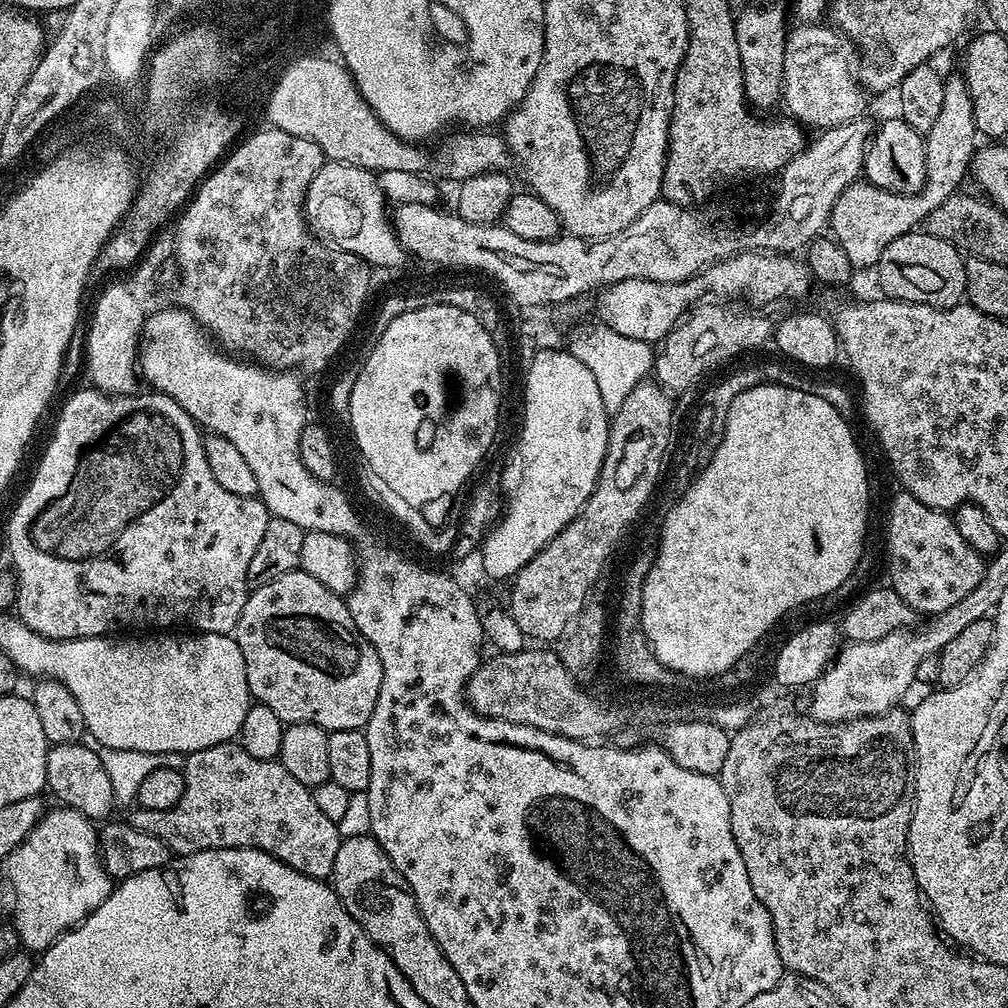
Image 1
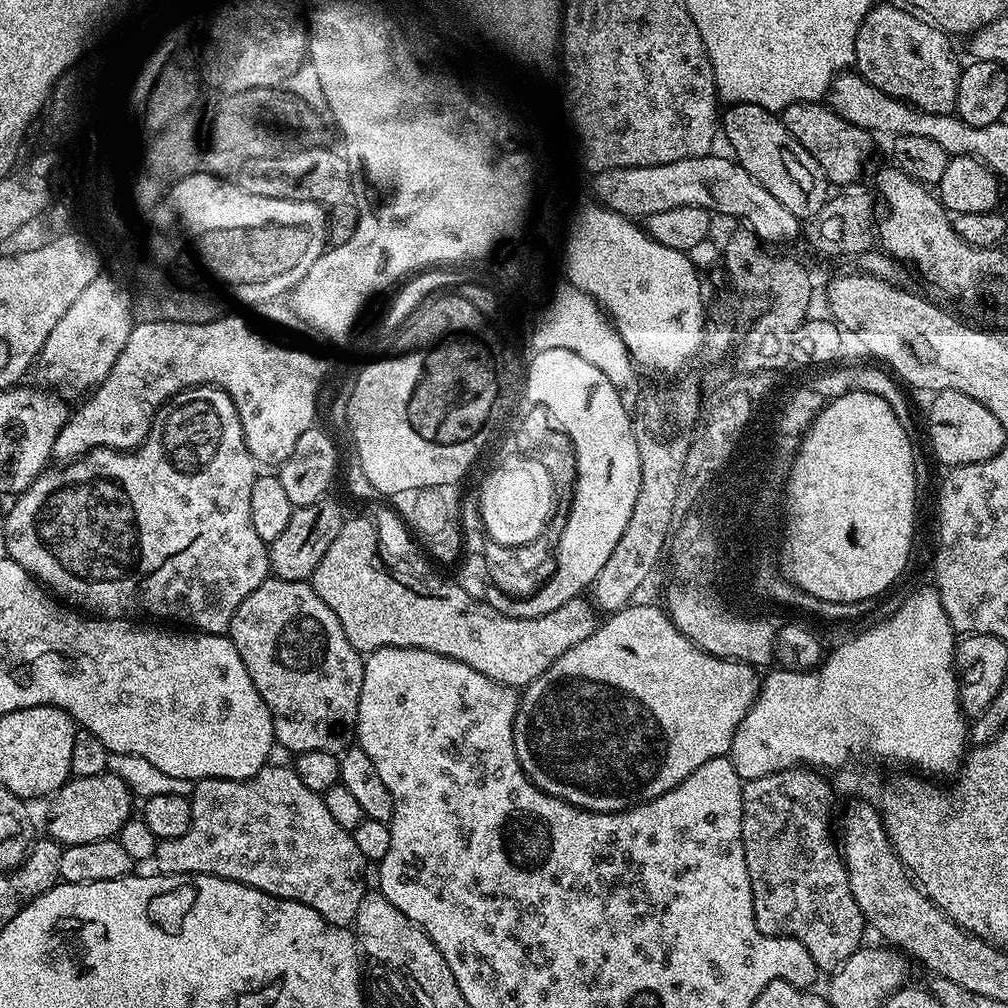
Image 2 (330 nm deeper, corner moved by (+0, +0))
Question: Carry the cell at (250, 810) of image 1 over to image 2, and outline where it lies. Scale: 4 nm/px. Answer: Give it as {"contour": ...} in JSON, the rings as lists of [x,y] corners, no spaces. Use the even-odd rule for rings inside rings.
{"contour":[[[265,766],[257,776],[245,780],[195,781],[190,797],[192,817],[190,830],[182,838],[161,840],[156,846],[155,871],[170,876],[217,876],[242,882],[283,900],[302,902],[310,910],[318,910],[331,924],[355,925],[358,906],[366,891],[362,850],[354,846],[352,834],[340,828],[326,811],[323,795],[309,790],[291,767]]]}

